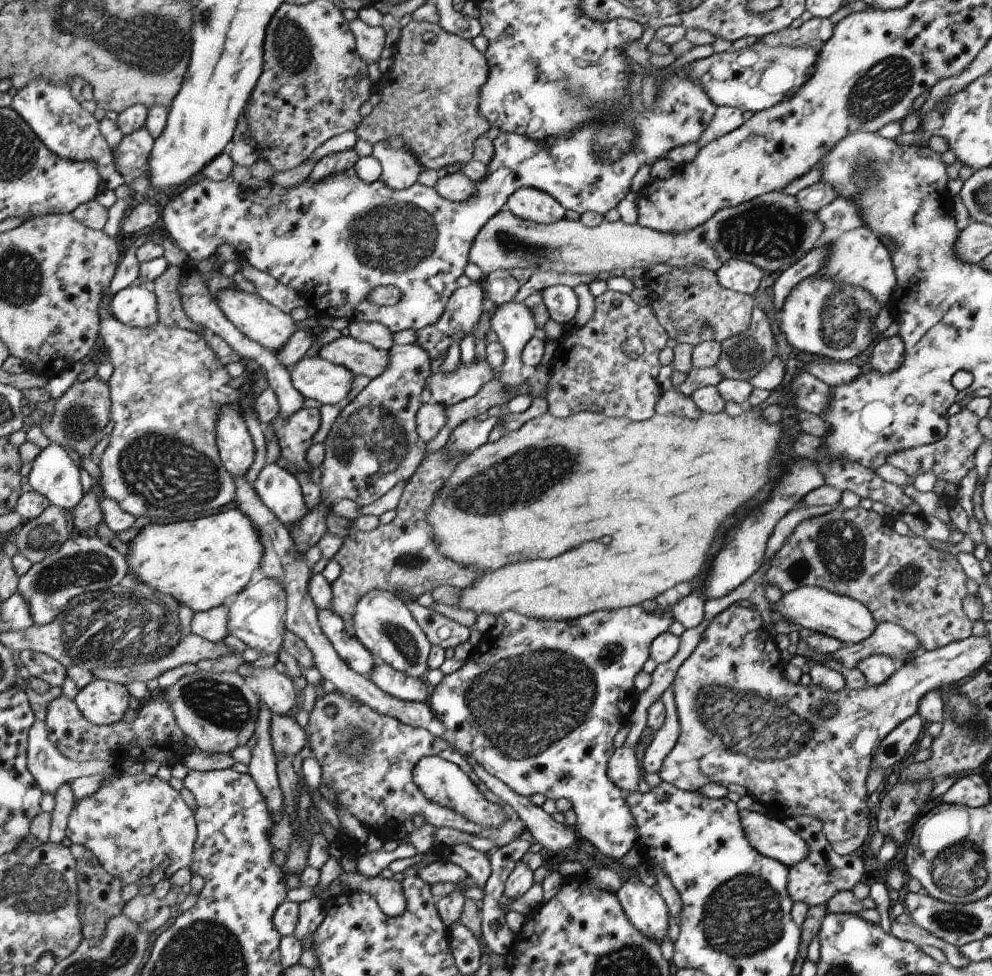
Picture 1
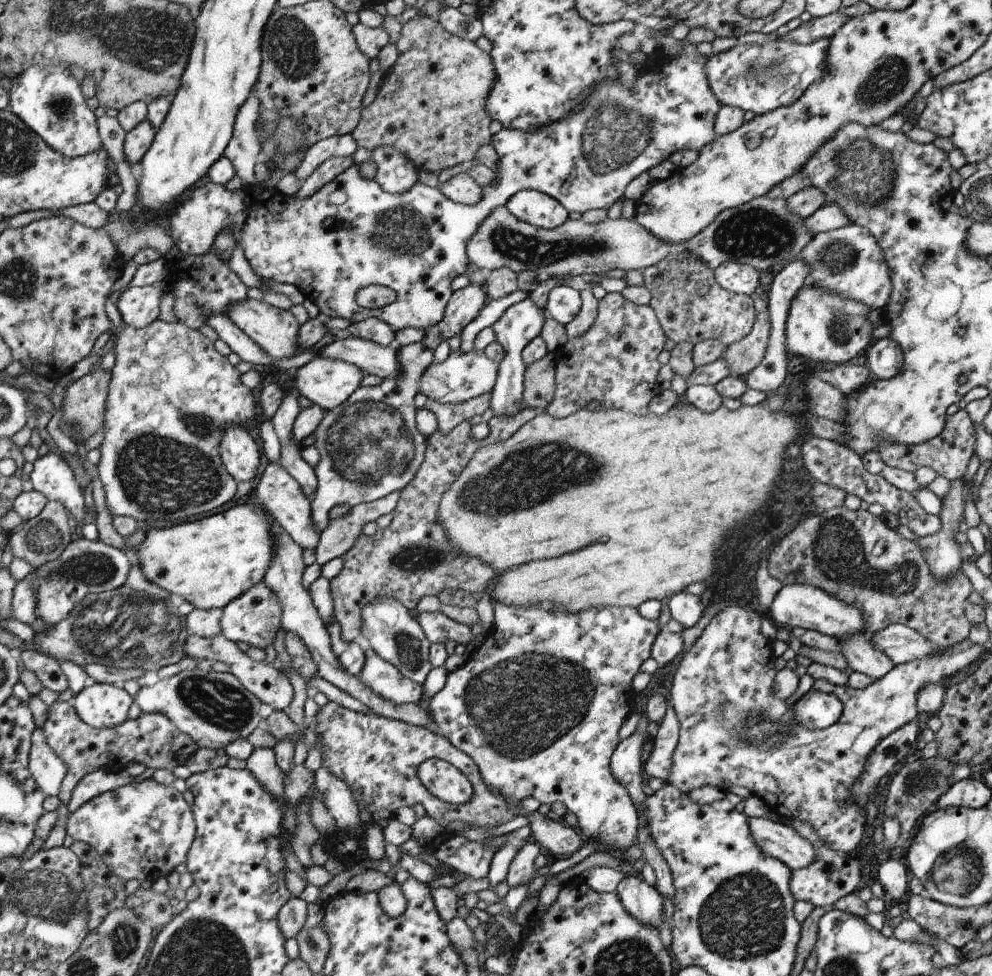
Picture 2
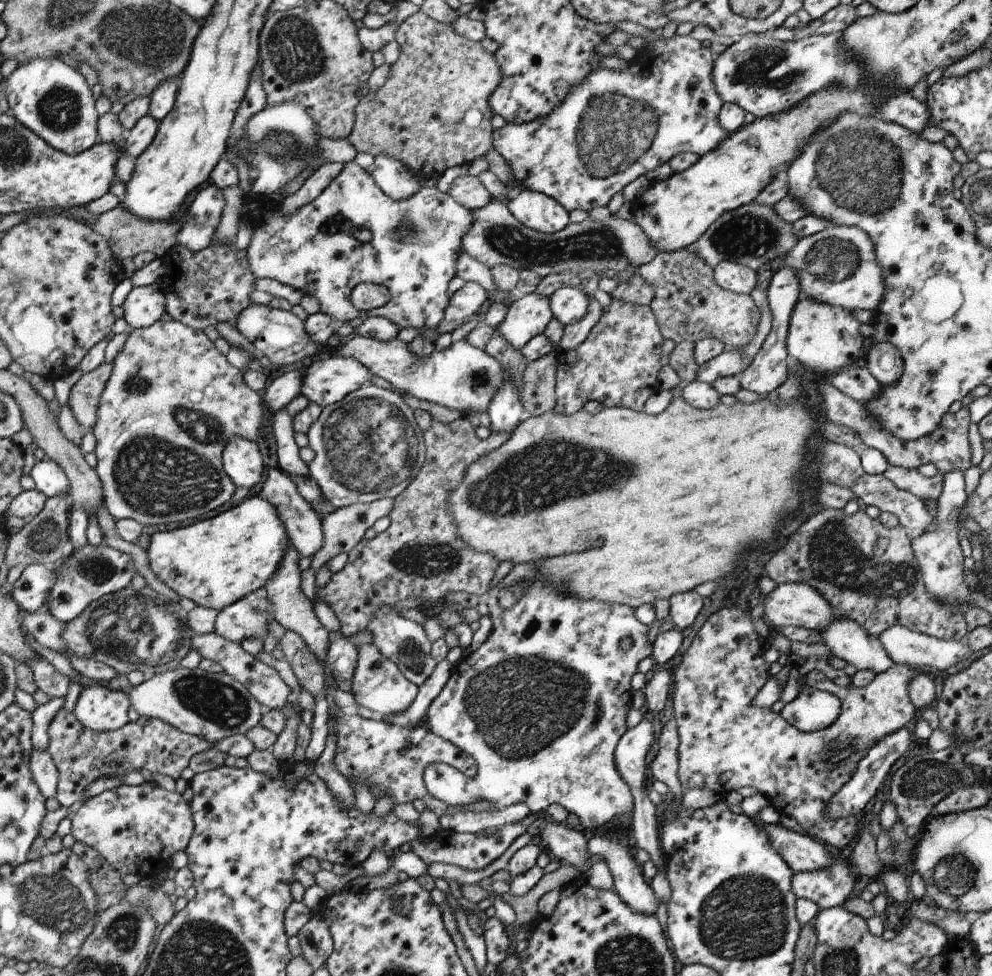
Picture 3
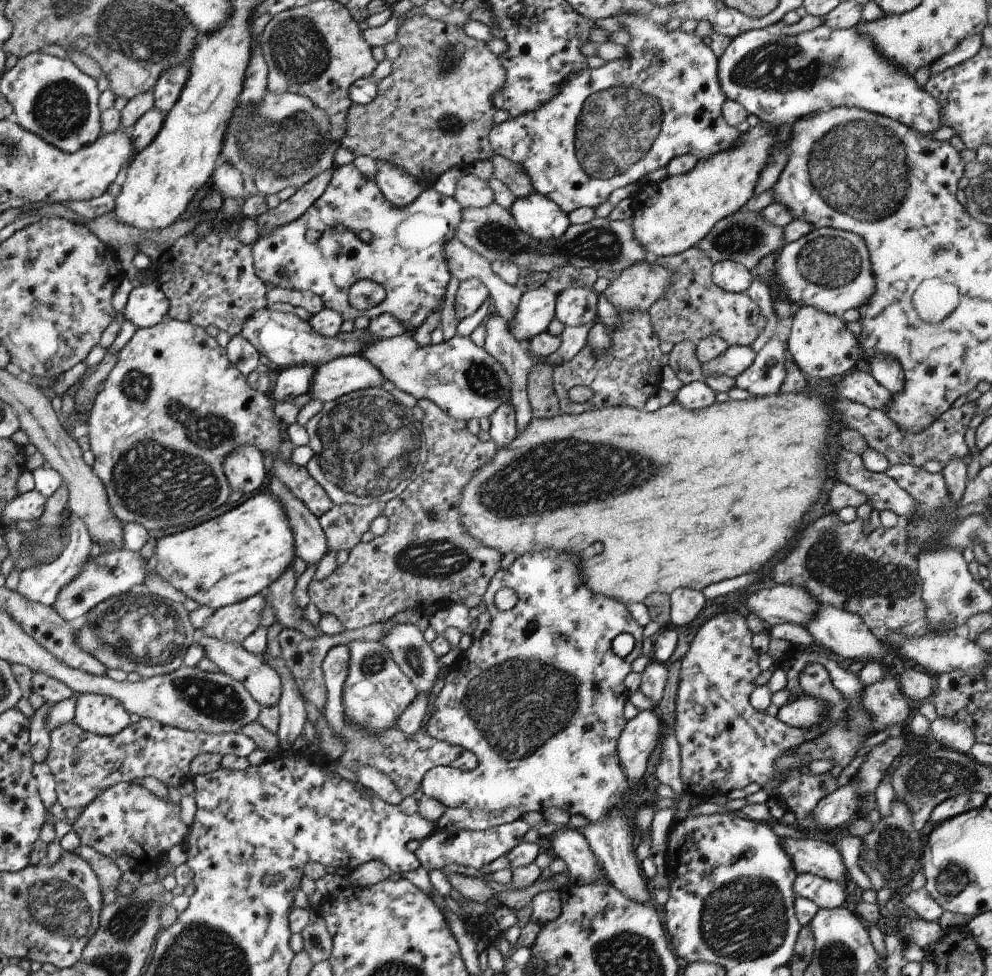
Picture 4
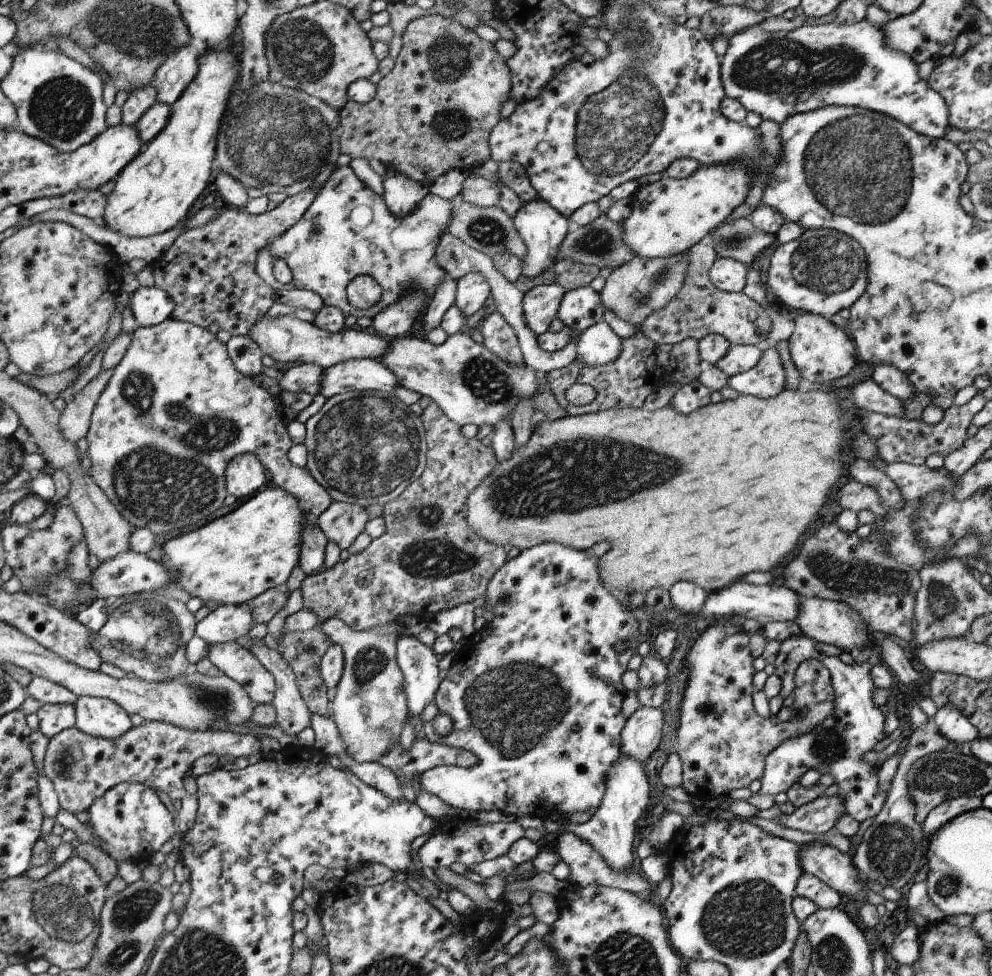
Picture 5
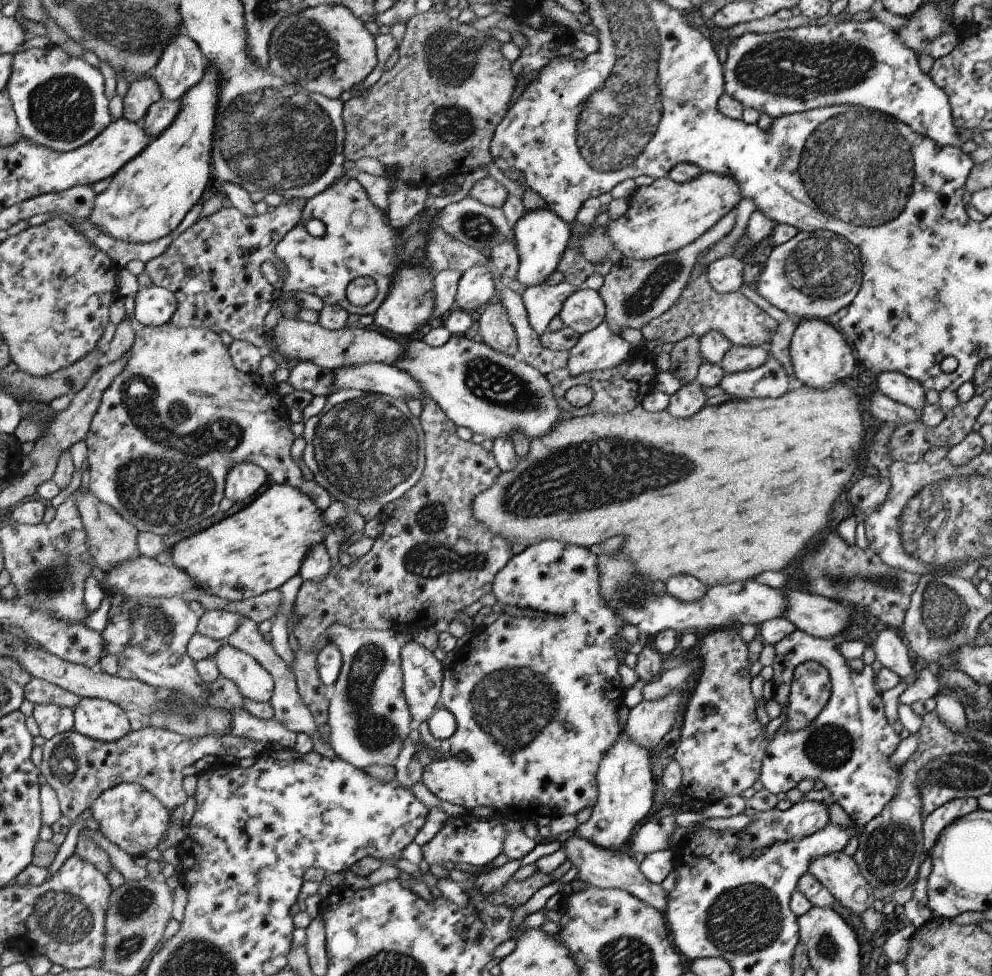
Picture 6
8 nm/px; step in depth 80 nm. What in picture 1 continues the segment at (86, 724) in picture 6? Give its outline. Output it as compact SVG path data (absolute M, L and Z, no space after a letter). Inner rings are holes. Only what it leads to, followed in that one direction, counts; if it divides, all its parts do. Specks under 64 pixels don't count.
M93 678L73 699L90 722L109 725L123 720L130 702L128 691L123 684Z

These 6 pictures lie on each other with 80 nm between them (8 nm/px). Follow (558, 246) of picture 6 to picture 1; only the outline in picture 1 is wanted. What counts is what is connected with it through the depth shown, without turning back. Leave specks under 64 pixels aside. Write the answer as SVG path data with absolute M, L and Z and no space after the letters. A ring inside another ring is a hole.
M522 187L510 196L506 207L518 218L530 222L552 224L564 218L564 207L553 195L535 188Z

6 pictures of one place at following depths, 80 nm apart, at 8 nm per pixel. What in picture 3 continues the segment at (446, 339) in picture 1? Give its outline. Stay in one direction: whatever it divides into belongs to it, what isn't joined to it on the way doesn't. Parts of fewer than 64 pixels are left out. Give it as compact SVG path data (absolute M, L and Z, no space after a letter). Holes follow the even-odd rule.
M468 281L453 294L449 308L446 309L444 321L436 327L437 334L439 336L444 333L451 334L460 324L470 322L470 318L482 308L488 299L487 290L480 283Z

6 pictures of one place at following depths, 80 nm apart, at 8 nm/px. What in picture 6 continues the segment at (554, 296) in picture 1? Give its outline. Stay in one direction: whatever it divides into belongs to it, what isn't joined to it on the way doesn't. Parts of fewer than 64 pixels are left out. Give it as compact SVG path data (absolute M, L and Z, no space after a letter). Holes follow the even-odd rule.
M583 287L564 302L559 316L566 327L582 336L605 321L605 302L598 291Z

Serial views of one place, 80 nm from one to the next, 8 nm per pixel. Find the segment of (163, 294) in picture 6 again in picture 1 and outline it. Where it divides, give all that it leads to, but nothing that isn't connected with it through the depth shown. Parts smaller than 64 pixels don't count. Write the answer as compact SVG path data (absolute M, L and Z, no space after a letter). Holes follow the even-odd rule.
M131 284L111 298L112 314L126 326L146 328L160 320L157 295L151 286Z

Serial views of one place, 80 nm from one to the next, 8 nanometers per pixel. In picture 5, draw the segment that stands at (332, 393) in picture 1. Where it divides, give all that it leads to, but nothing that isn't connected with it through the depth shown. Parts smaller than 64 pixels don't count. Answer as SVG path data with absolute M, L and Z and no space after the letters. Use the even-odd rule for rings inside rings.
M354 359L323 368L320 393L327 400L348 391L366 391L389 396L400 380L376 359Z

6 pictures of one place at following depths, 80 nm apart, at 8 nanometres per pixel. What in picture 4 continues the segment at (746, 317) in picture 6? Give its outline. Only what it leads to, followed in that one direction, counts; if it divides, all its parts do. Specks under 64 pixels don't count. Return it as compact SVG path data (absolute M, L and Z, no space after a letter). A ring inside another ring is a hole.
M697 246L677 255L651 257L654 265L672 272L665 293L649 308L654 332L661 342L678 344L690 341L697 345L703 338L716 335L730 345L751 345L765 327L758 303L744 293L733 293L714 284L711 269L715 265Z

